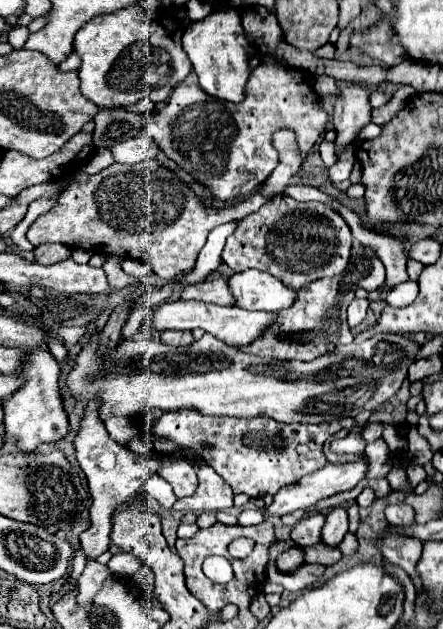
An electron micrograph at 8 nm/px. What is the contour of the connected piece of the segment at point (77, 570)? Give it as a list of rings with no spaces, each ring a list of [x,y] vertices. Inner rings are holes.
[[[76,550],[74,554],[74,560],[72,560],[72,574],[70,574],[70,586],[76,586],[82,570],[84,570],[84,564],[86,564],[86,558],[84,558],[84,552],[82,550]]]

